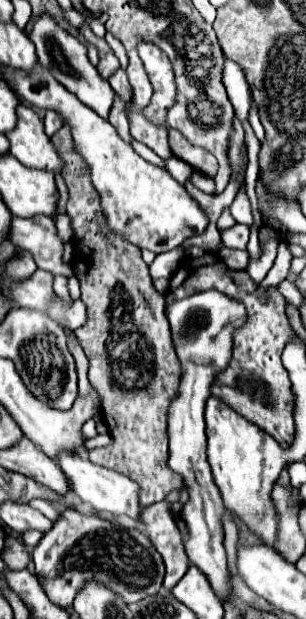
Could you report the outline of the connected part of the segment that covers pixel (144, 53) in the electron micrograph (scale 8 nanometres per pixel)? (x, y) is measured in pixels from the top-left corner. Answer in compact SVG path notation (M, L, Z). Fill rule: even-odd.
M150 41L138 43L138 55L146 67L150 83L154 85L154 97L148 107L142 109L144 117L156 125L166 125L166 111L176 103L174 71L168 55Z

